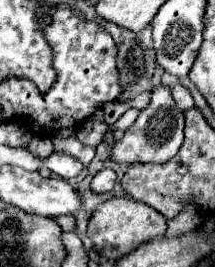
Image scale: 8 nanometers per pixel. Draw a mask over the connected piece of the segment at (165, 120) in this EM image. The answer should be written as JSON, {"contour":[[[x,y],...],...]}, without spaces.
{"contour":[[[157,86],[151,92],[149,104],[141,110],[137,120],[123,132],[123,136],[111,148],[111,160],[119,164],[163,164],[169,162],[183,142],[183,112],[175,106],[167,86]]]}

